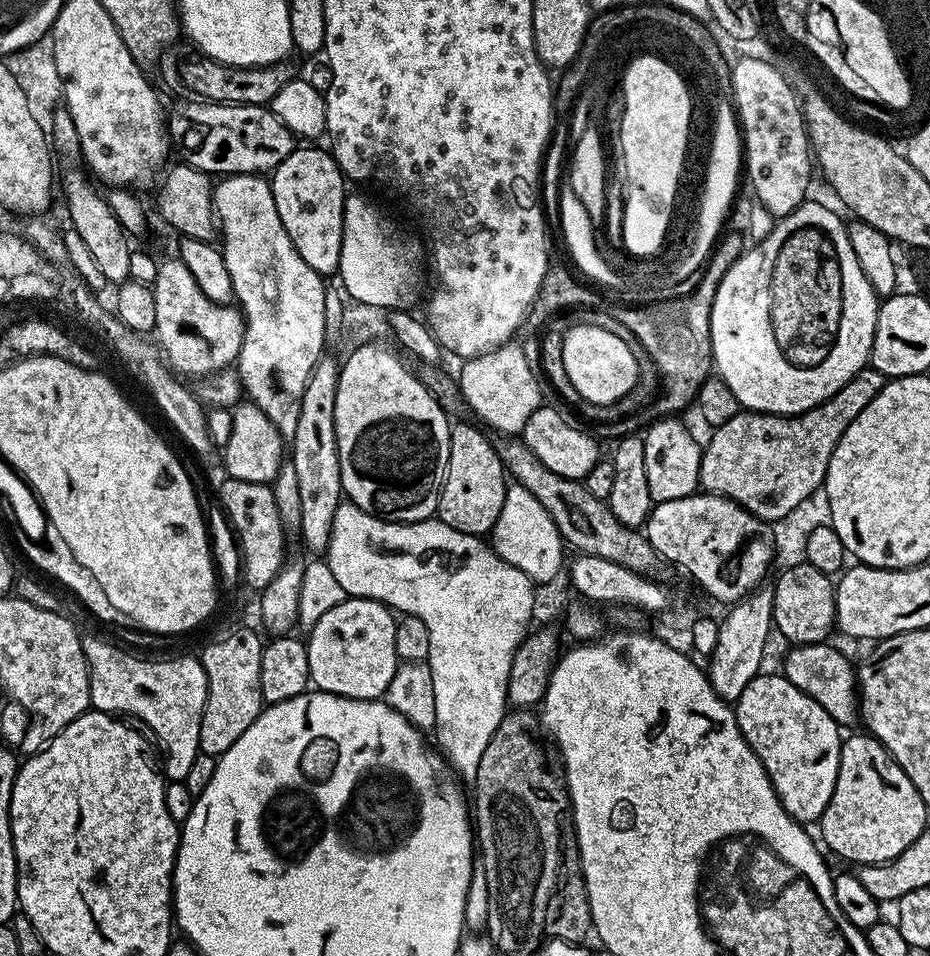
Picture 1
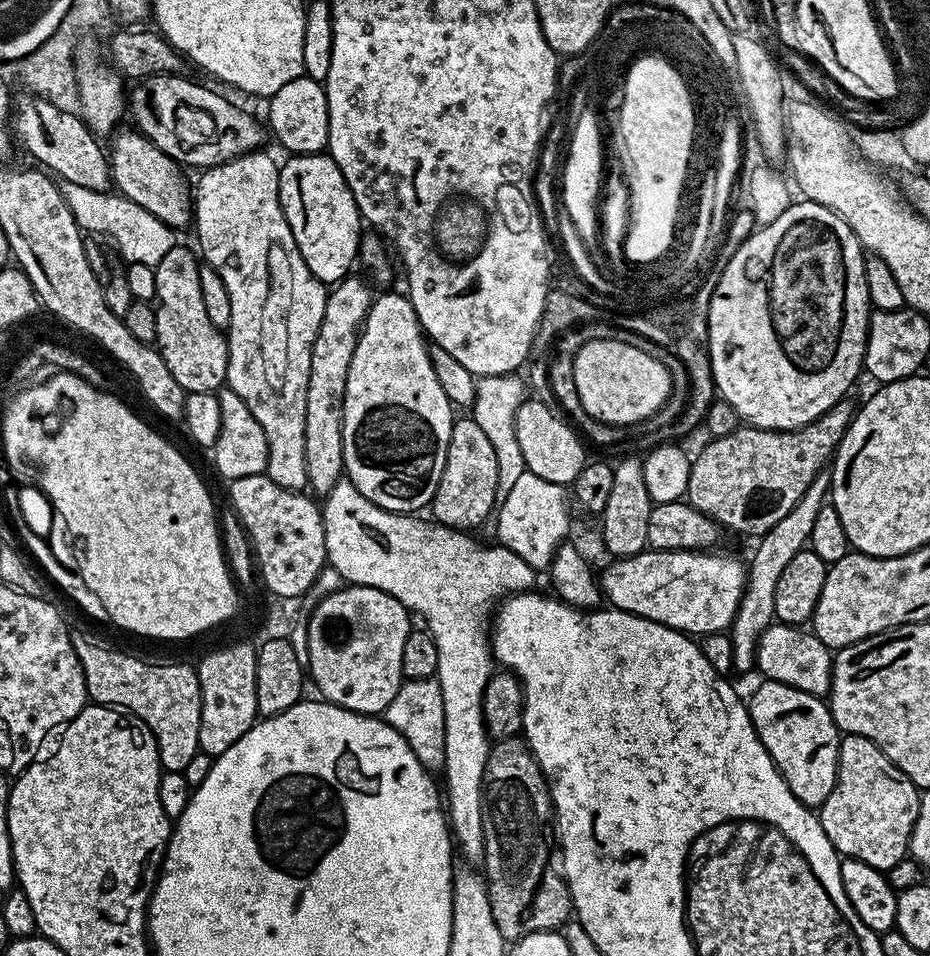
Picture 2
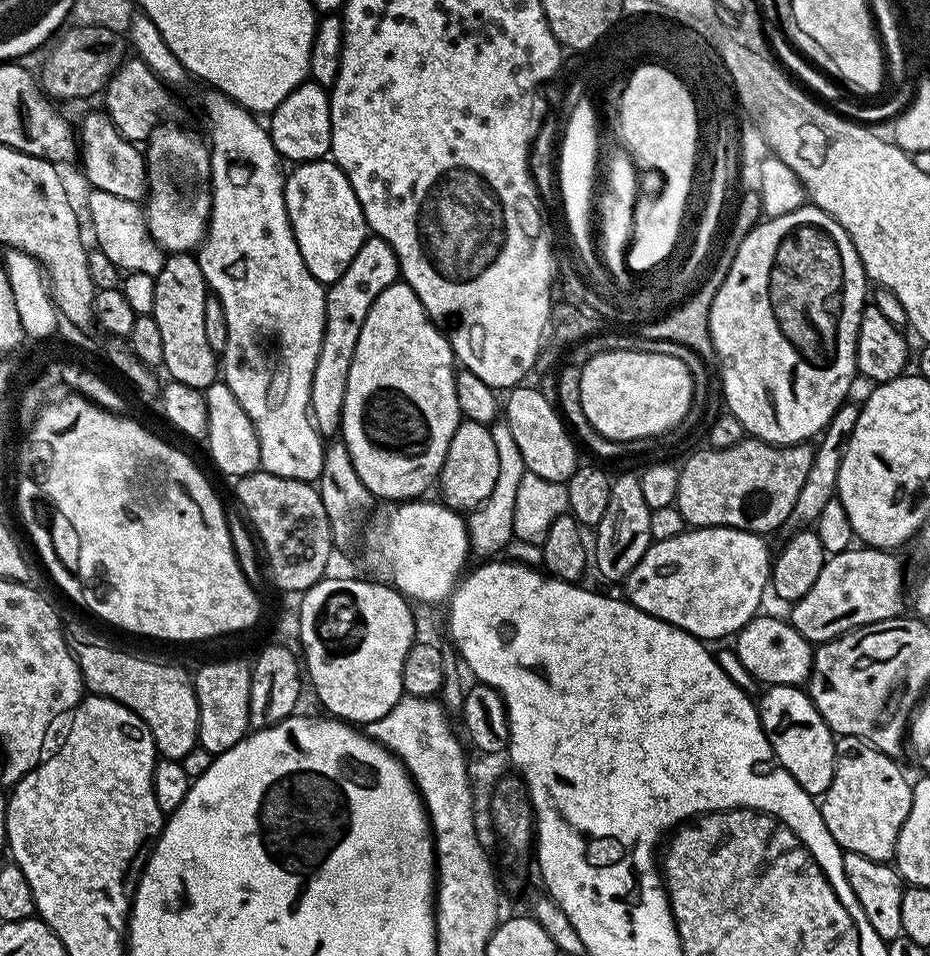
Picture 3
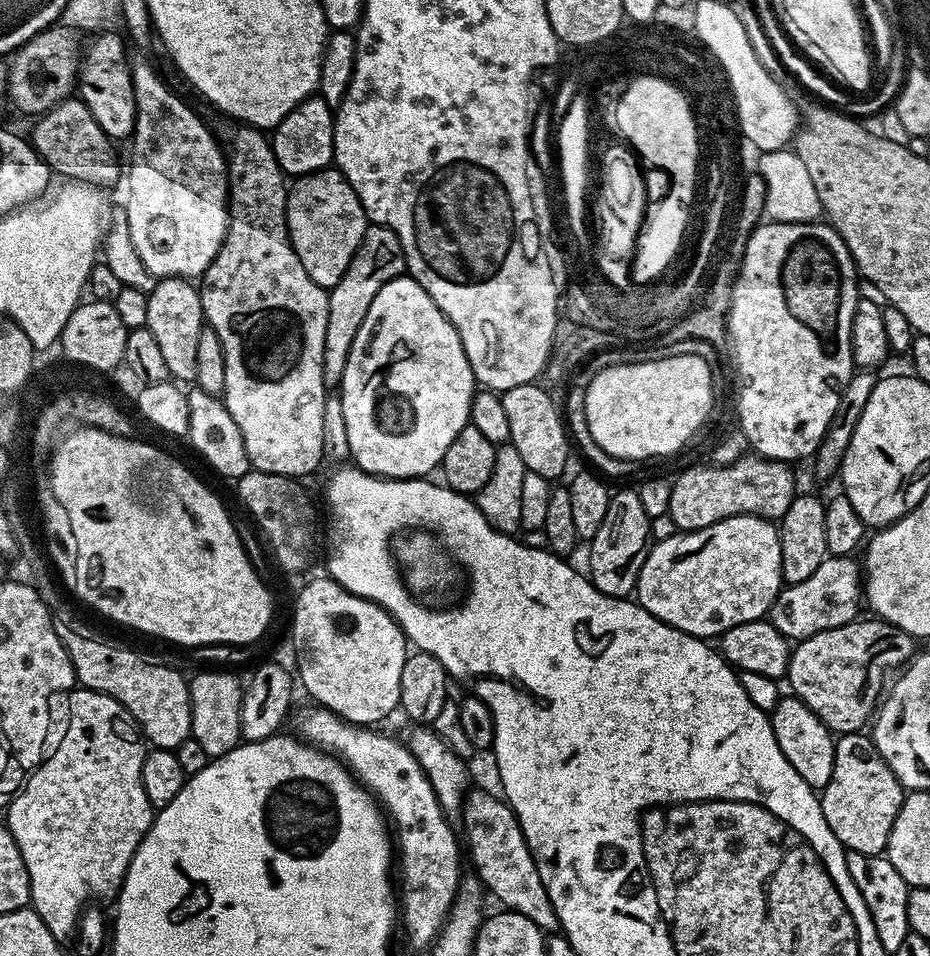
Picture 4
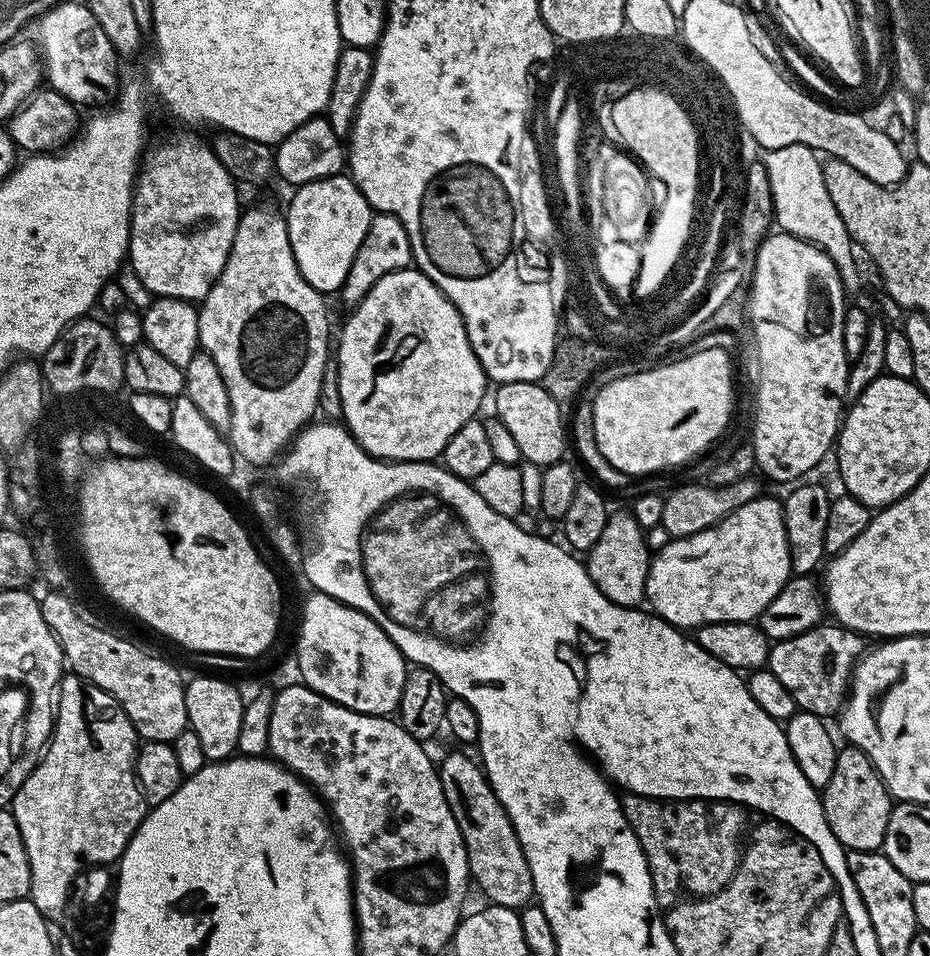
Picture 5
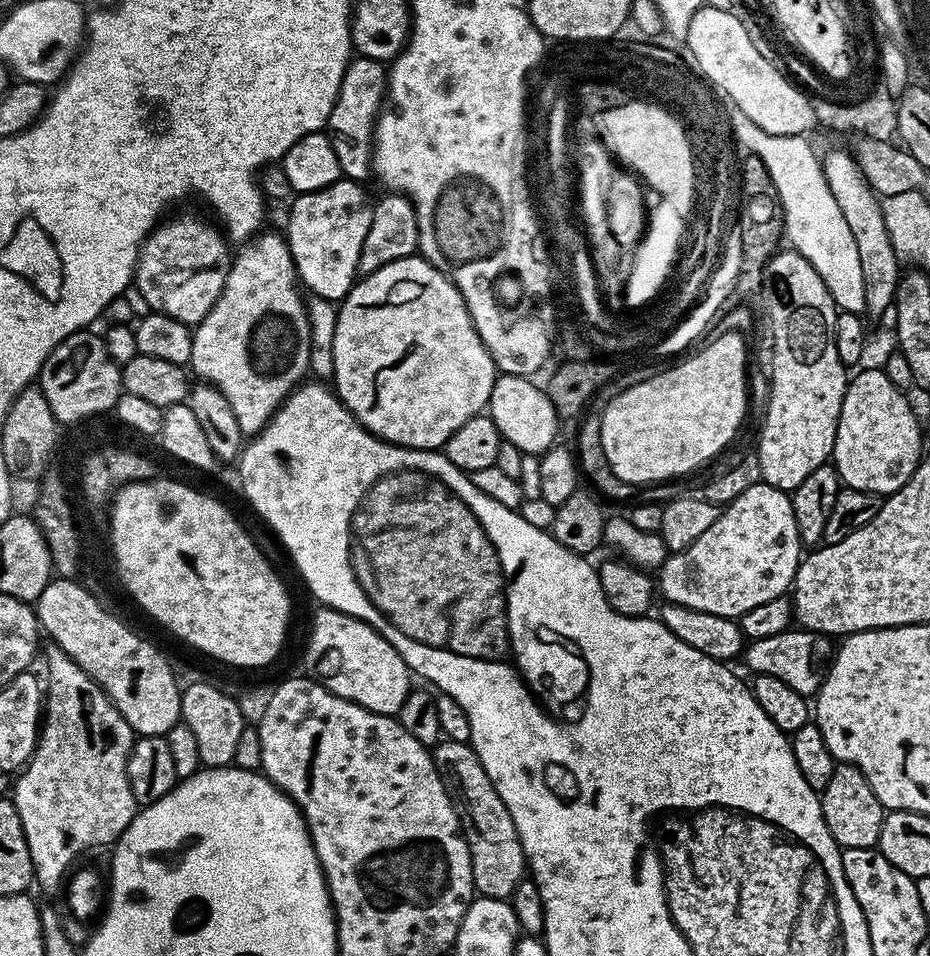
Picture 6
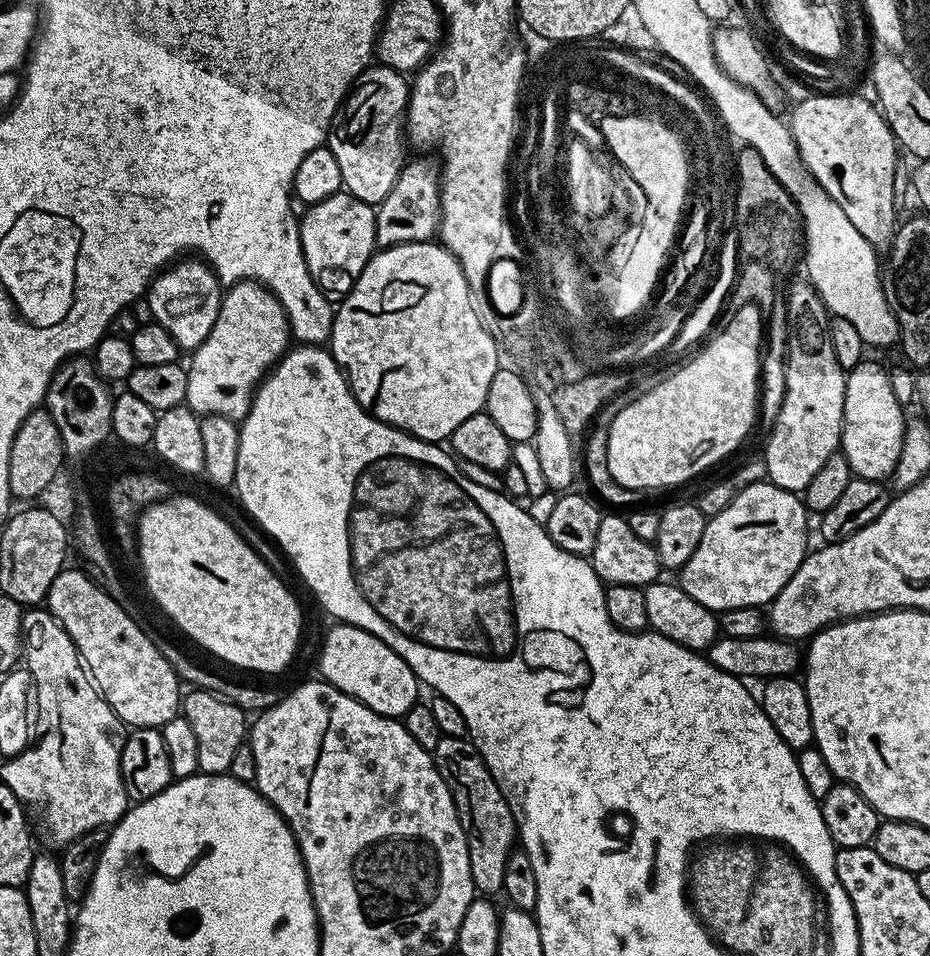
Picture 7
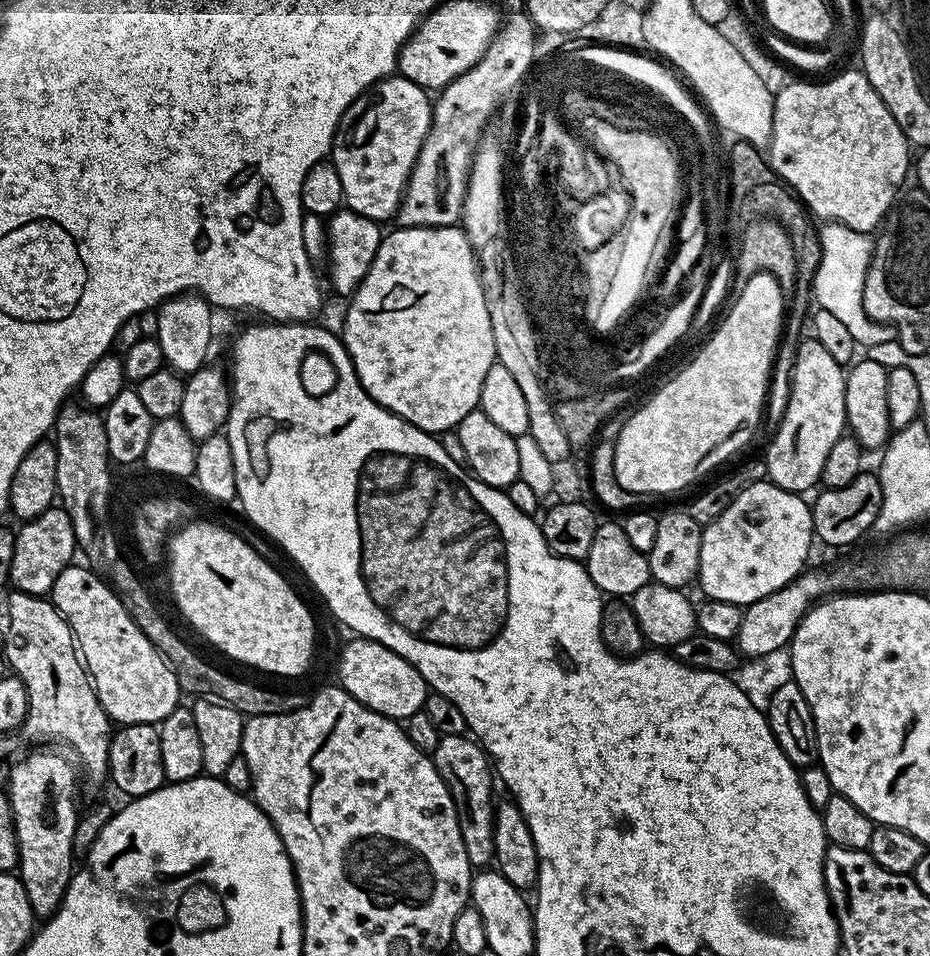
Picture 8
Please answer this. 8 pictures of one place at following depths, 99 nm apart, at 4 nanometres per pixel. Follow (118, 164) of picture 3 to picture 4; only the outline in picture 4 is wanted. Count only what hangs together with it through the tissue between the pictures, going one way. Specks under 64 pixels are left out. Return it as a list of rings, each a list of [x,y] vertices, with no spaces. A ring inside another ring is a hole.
[[[69,98],[45,112],[35,121],[30,135],[30,143],[41,160],[60,178],[72,182],[94,184],[98,188],[111,189],[111,184],[119,185],[122,180],[122,168],[116,165],[116,152],[113,141],[94,122],[94,114],[79,98]]]

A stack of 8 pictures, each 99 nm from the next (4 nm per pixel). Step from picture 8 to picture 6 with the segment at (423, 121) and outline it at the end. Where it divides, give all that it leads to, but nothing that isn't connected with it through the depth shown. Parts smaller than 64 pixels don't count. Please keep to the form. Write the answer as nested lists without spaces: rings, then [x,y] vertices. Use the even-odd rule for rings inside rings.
[[[362,55],[348,61],[346,74],[342,74],[342,86],[338,98],[330,110],[326,131],[338,154],[338,166],[347,179],[367,181],[372,172],[372,150],[376,135],[376,122],[382,111],[388,90],[388,74],[385,65]]]

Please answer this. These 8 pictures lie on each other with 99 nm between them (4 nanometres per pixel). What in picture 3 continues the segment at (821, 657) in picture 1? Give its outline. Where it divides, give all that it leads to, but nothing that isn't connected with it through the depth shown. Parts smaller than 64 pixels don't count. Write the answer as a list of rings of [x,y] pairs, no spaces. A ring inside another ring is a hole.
[[[757,614],[752,621],[740,629],[734,637],[734,650],[738,654],[738,662],[750,670],[750,674],[761,685],[771,686],[774,684],[795,684],[804,686],[812,675],[812,653],[814,645],[787,619],[776,616],[764,616]]]

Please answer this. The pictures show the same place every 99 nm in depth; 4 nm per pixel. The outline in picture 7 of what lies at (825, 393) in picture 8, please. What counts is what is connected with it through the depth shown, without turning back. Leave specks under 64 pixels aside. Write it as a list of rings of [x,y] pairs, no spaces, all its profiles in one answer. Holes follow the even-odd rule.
[[[800,278],[797,284],[789,286],[788,296],[786,292],[786,307],[788,310],[788,355],[784,361],[786,394],[776,424],[767,433],[768,445],[764,448],[762,459],[768,471],[767,479],[771,483],[786,489],[787,492],[800,494],[806,486],[810,486],[810,478],[818,474],[822,462],[826,462],[826,458],[830,458],[830,454],[834,454],[840,447],[840,432],[844,429],[846,372],[840,367],[838,358],[834,358],[834,346],[828,333],[830,313],[807,279]]]

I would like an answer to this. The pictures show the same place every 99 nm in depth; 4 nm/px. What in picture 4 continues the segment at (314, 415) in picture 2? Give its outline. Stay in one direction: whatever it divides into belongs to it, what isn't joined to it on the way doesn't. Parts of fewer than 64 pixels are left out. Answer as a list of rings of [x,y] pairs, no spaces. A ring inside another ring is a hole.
[[[369,223],[364,231],[358,250],[354,250],[354,258],[350,258],[350,266],[346,266],[346,274],[338,278],[338,282],[328,292],[328,313],[326,314],[326,346],[322,350],[322,374],[324,386],[328,390],[340,387],[340,379],[346,370],[346,358],[350,358],[350,346],[354,346],[354,337],[358,334],[358,326],[362,326],[362,318],[366,318],[366,310],[370,310],[370,302],[374,302],[374,294],[386,286],[396,276],[405,275],[408,263],[402,250],[402,242],[398,242],[398,234],[381,224]]]

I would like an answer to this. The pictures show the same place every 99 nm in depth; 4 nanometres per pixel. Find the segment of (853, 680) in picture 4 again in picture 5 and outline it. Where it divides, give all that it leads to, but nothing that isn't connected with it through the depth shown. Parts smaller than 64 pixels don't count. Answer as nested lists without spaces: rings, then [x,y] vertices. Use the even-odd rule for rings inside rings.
[[[821,622],[816,627],[806,630],[802,634],[792,636],[789,640],[777,640],[769,647],[767,667],[774,674],[774,678],[782,681],[782,686],[790,690],[797,709],[816,713],[821,718],[839,713],[850,687],[852,669],[862,655],[862,637],[859,632],[851,632],[849,628],[841,628],[835,622]]]

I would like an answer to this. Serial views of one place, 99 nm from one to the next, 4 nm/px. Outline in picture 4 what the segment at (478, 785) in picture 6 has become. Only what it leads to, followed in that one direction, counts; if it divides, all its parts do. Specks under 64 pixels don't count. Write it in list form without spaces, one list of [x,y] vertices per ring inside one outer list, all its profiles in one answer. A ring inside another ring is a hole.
[[[475,790],[465,795],[462,817],[467,859],[468,856],[472,859],[476,867],[475,875],[483,887],[489,893],[492,891],[493,898],[501,900],[504,903],[501,905],[507,911],[522,914],[522,918],[530,918],[530,922],[534,922],[534,926],[538,926],[545,934],[555,933],[560,926],[558,914],[550,902],[550,894],[546,894],[546,886],[542,886],[536,859],[532,857],[512,807],[499,795],[496,796]]]

